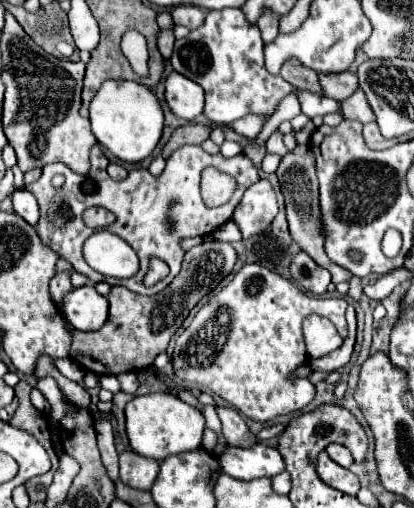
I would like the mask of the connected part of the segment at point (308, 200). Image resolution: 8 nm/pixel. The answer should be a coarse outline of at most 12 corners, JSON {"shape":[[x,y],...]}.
{"shape":[[297,144],[277,178],[293,240],[333,282],[353,274],[329,262],[319,234],[315,158]]}

